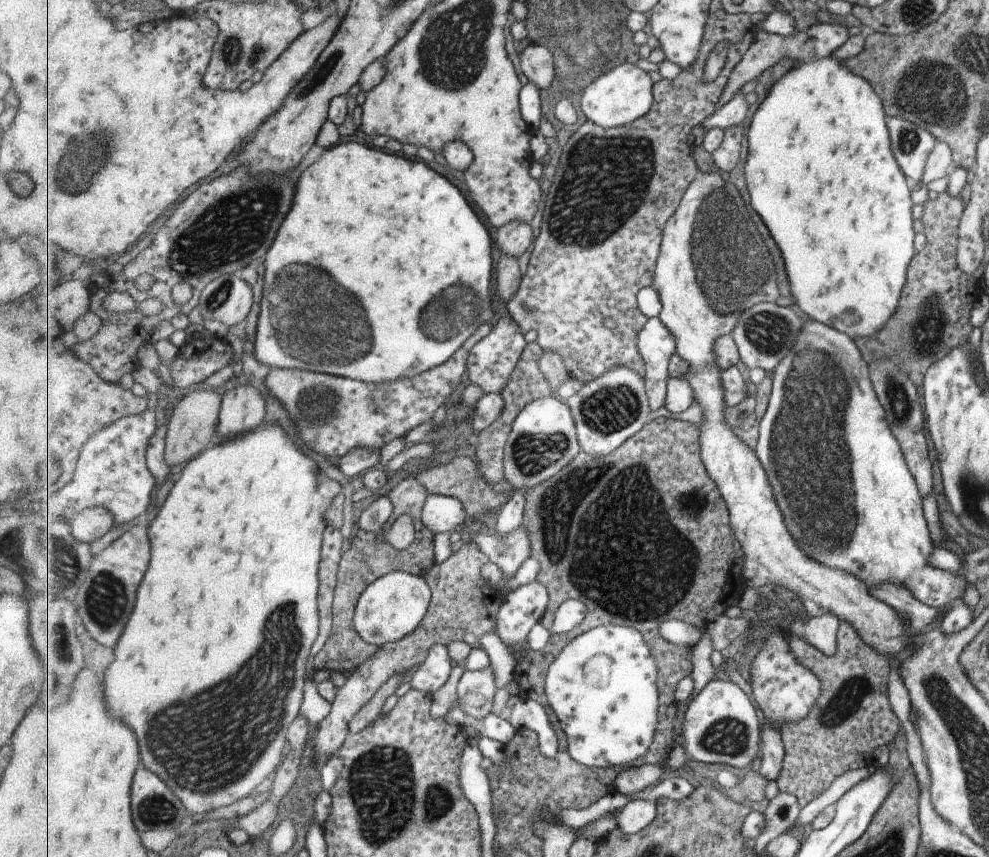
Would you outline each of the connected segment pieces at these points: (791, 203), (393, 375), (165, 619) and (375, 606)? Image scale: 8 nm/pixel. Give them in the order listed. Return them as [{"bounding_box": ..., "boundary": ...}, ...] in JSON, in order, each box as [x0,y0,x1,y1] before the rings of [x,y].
[{"bounding_box":[745,57,914,339],"boundary":[[[833,57],[813,58],[809,62],[800,62],[801,66],[794,66],[789,70],[769,92],[769,96],[759,106],[759,110],[753,115],[748,128],[748,156],[745,163],[745,174],[750,192],[751,202],[754,210],[761,214],[765,220],[767,228],[771,230],[777,246],[783,252],[787,272],[789,272],[789,282],[793,284],[793,294],[799,298],[799,304],[805,306],[803,314],[814,321],[820,322],[828,327],[848,335],[852,339],[861,336],[871,336],[875,334],[889,317],[894,313],[897,301],[907,281],[909,262],[912,261],[914,251],[914,233],[912,228],[912,203],[910,190],[905,184],[905,178],[901,170],[897,168],[891,148],[889,148],[889,138],[887,138],[887,128],[885,128],[885,114],[881,110],[879,98],[875,96],[873,88],[860,75],[853,74],[845,66],[841,66],[841,60]]]},{"bounding_box":[254,142,493,383],"boundary":[[[343,142],[326,148],[321,156],[298,176],[290,211],[281,223],[263,264],[266,277],[260,317],[256,324],[254,356],[258,362],[273,369],[323,370],[329,374],[357,378],[368,383],[413,378],[447,362],[485,320],[489,322],[493,318],[493,240],[489,228],[483,224],[473,206],[465,200],[461,190],[423,162],[379,152],[359,142]]]},{"bounding_box":[103,426,341,816],"boundary":[[[281,426],[259,427],[251,433],[231,439],[226,443],[219,442],[217,444],[215,442],[215,446],[212,449],[206,452],[203,451],[199,456],[185,464],[179,471],[179,479],[173,483],[162,506],[158,507],[155,517],[147,525],[148,535],[152,542],[152,562],[149,565],[148,572],[145,573],[144,581],[140,584],[133,618],[129,619],[129,626],[125,628],[125,634],[121,635],[121,642],[115,648],[115,662],[105,672],[105,686],[103,686],[103,690],[105,690],[105,698],[109,702],[109,714],[113,718],[121,718],[127,726],[131,726],[135,730],[135,734],[139,738],[139,746],[141,746],[141,760],[143,760],[143,764],[147,768],[151,768],[153,772],[161,774],[161,778],[165,778],[165,782],[169,782],[169,788],[181,798],[181,802],[184,803],[189,813],[204,813],[211,816],[217,808],[235,804],[237,800],[255,794],[255,790],[259,788],[259,784],[267,776],[271,776],[282,763],[281,760],[283,760],[283,750],[285,750],[285,744],[287,744],[289,727],[295,718],[299,716],[301,707],[304,704],[304,688],[306,685],[306,676],[309,674],[308,665],[310,664],[313,645],[321,630],[320,606],[318,605],[320,596],[319,562],[321,562],[321,544],[323,544],[323,532],[327,528],[327,522],[325,522],[327,510],[329,510],[331,502],[335,500],[335,496],[341,492],[341,485],[335,479],[323,478],[323,476],[319,478],[317,464],[311,458],[307,458],[307,454],[303,454],[297,448],[297,444],[285,434],[285,430]]]},{"bounding_box":[354,570,432,649],"boundary":[[[405,570],[391,571],[372,582],[360,596],[354,614],[356,632],[375,649],[400,641],[427,616],[432,598],[432,587],[424,575],[414,575]]]}]

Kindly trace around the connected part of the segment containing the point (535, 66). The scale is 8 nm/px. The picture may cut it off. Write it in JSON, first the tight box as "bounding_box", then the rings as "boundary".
{"bounding_box":[520,43,555,88],"boundary":[[[530,43],[520,55],[521,69],[531,83],[549,88],[555,80],[555,58],[547,48]]]}

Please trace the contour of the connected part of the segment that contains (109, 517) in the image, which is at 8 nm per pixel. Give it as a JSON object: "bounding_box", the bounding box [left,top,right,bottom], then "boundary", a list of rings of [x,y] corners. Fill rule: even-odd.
{"bounding_box":[69,507,116,543],"boundary":[[[91,507],[69,519],[72,533],[84,543],[103,538],[116,524],[114,514],[105,507]]]}

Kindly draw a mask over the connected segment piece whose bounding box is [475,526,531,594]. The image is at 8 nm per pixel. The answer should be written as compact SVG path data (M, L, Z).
M521 526L517 530L514 530L506 535L502 535L499 532L495 532L491 535L479 533L477 534L475 540L481 547L481 550L488 555L490 560L497 563L504 570L506 577L500 582L499 586L495 588L497 590L503 589L506 594L508 594L511 591L505 589L504 586L517 574L521 565L529 558L529 554L531 554L531 537Z

